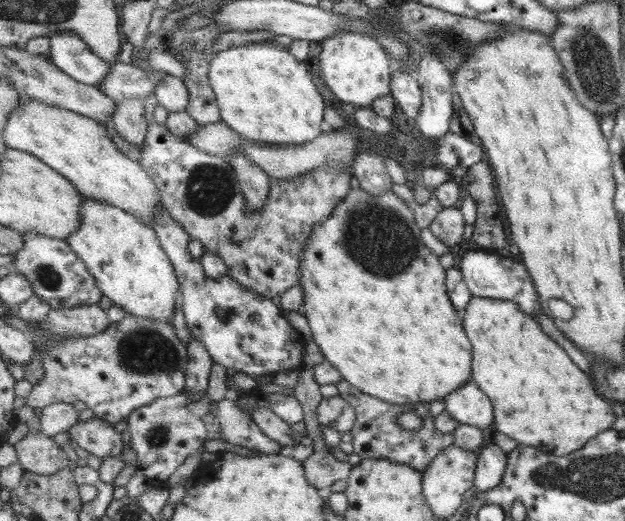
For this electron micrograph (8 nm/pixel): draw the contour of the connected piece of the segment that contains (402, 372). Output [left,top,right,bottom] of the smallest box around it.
[299,188,494,434]

